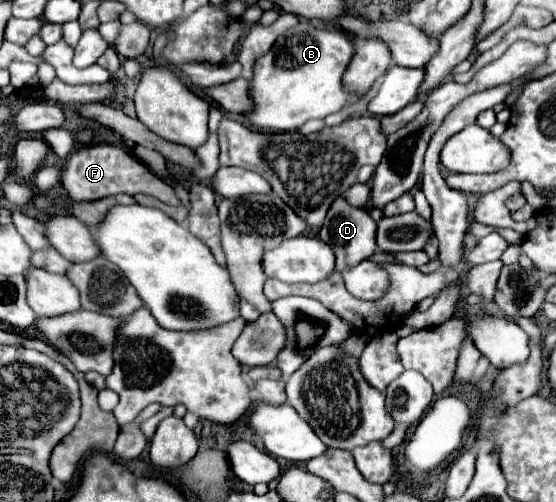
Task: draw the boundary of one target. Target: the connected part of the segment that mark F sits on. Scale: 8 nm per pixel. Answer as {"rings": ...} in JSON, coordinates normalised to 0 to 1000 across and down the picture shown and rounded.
{"rings":[[[200,285],[153,289],[142,301],[128,305],[110,337],[110,369],[117,373],[124,392],[138,400],[167,400],[210,384],[228,384],[228,388],[261,384],[282,392],[300,408],[322,408],[322,396],[297,361],[290,361],[279,345],[272,345],[272,337],[257,329],[250,317],[236,313],[221,293]]]}

